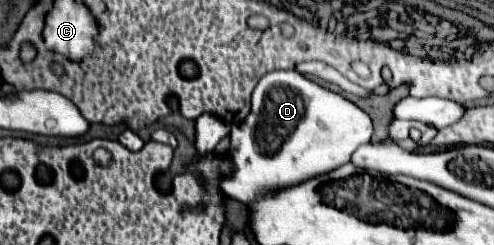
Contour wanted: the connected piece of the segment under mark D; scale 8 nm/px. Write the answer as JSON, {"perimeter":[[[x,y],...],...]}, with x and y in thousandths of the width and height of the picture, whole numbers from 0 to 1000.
{"perimeter":[[[601,286],[545,294],[524,327],[524,343],[512,367],[508,465],[488,514],[468,522],[464,637],[472,661],[472,694],[464,718],[443,727],[443,759],[460,800],[484,824],[516,816],[524,792],[549,784],[553,767],[577,767],[577,751],[605,751],[609,735],[642,718],[642,702],[670,702],[674,686],[702,669],[711,653],[711,629],[731,588],[751,571],[751,547],[751,482],[715,416],[621,327]]]}

